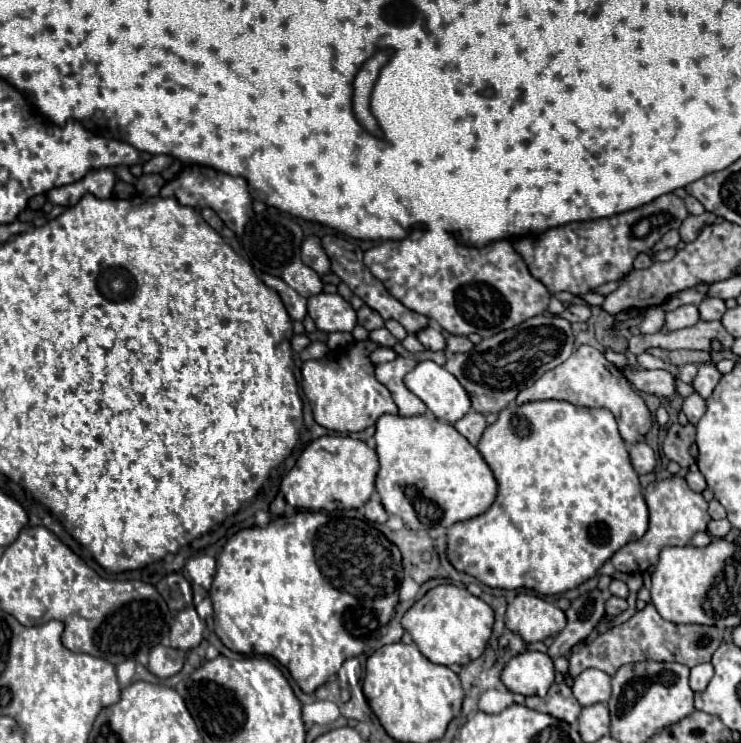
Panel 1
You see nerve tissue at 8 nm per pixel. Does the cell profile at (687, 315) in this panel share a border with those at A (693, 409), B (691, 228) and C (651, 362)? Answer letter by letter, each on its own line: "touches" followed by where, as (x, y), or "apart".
A: apart
B: apart
C: apart

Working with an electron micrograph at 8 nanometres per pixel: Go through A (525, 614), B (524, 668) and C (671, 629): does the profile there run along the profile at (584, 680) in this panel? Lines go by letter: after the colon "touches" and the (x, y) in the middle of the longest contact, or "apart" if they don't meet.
A: apart
B: apart
C: touches (596, 669)

